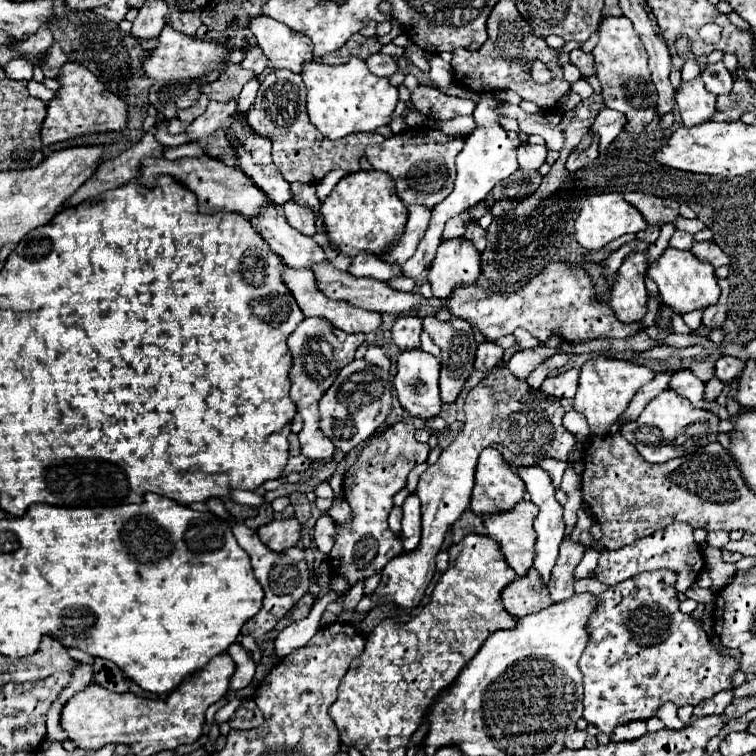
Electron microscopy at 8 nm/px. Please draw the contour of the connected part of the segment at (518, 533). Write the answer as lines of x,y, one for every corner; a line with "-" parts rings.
519,502
511,512
485,516
487,536
499,542
509,566
521,578
533,566
535,558
535,530
533,520
537,506
533,502

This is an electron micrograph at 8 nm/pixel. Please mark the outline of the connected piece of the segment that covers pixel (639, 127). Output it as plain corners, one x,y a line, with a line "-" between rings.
625,16
603,18
599,28
599,42
593,48
593,56
595,56
595,76
601,84
603,106
615,108
621,114
625,114
627,132
641,134
657,114
657,94
655,94
655,84
651,82
647,50
641,44
639,36
635,34
631,20

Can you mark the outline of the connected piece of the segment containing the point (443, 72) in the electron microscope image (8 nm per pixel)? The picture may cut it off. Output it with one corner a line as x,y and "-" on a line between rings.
433,56
433,58
429,60
429,64
431,64
429,78
431,78
431,82
433,82
435,86
439,86
439,88
447,88
447,86
451,86
451,84
455,82
455,78
453,78
453,70
451,70
449,62
441,60
441,56

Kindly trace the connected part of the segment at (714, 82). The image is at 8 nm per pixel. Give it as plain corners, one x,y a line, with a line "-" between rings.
723,60
715,62
715,64
705,64
703,72
701,72
701,80
705,82
707,90
711,90
713,94
729,94
733,78
729,74
729,70
723,66

